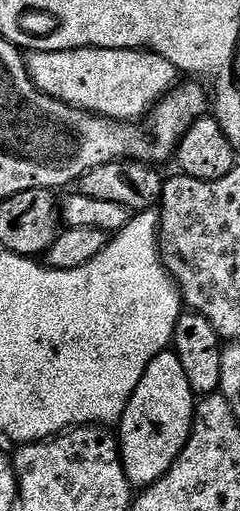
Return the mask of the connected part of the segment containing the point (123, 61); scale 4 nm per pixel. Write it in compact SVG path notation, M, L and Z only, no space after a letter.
M76 48L74 52L31 52L28 53L27 63L29 76L41 92L46 92L83 112L104 116L106 120L140 121L141 117L174 87L179 76L177 69L171 62L167 62L167 58L157 56L154 52L132 48Z

